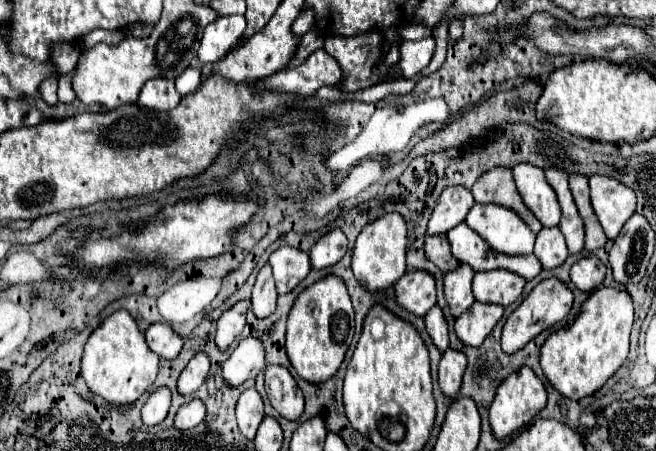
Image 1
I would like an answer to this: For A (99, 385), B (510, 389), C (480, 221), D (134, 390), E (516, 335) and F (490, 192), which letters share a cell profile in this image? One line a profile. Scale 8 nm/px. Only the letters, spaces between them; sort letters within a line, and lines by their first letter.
A D
B
C
E
F

